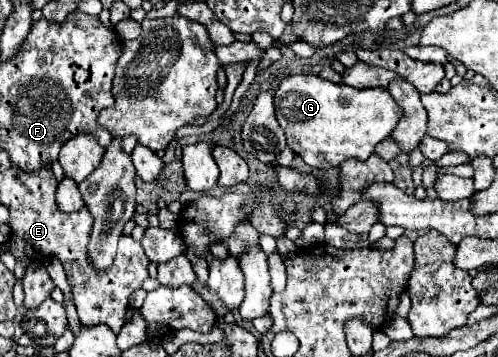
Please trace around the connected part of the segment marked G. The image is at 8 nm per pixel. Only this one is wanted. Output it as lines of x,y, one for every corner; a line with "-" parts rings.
287,76
279,82
273,96
275,116
287,136
287,146
313,168
329,170
355,158
367,160
375,144
385,140
401,118
401,108
383,88
357,90
345,84
333,84
319,76

